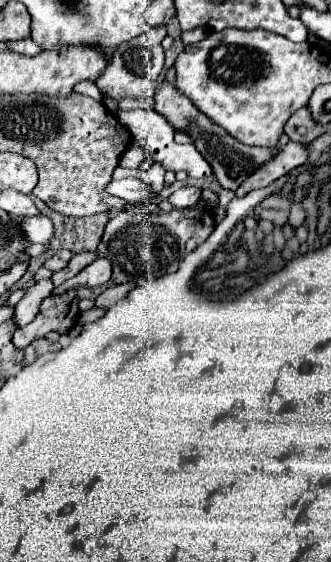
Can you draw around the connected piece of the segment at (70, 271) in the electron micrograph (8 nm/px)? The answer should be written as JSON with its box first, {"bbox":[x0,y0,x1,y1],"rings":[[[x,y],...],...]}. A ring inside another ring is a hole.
{"bbox":[52,252,96,286],"rings":[[[80,252],[80,254],[74,254],[66,268],[62,268],[60,272],[54,272],[54,274],[52,274],[54,286],[60,286],[60,284],[66,282],[68,278],[76,276],[80,270],[84,270],[84,268],[86,268],[90,262],[94,262],[94,260],[96,260],[96,254],[94,254],[94,252]]]}

